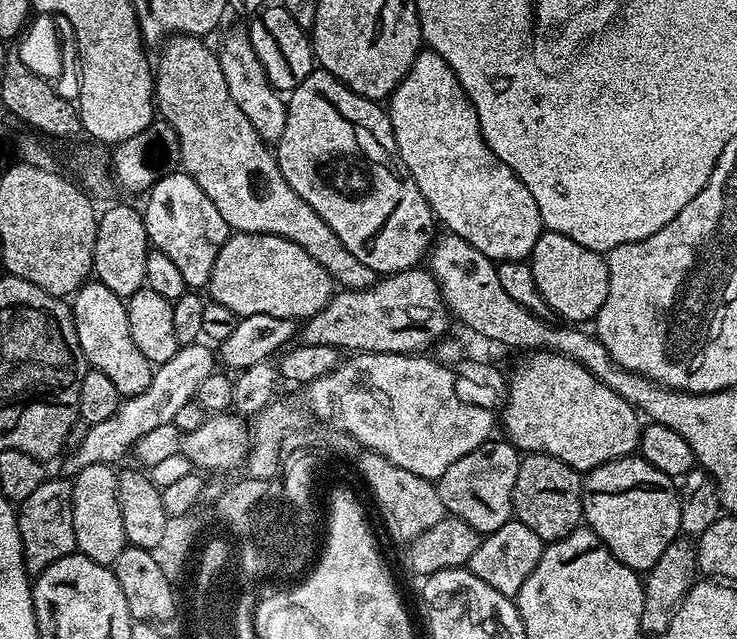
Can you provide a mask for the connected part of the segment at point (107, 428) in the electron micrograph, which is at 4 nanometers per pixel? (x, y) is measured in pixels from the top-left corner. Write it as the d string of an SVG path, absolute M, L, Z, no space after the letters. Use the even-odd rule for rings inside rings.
M202 342L177 347L174 357L159 365L151 378L150 386L142 394L127 397L121 401L118 411L110 419L89 427L88 432L76 447L64 457L61 472L65 477L74 478L88 466L98 464L117 465L137 441L160 426L173 424L174 415L180 407L195 399L203 379L216 370L216 356L209 345ZM72 451L72 452L71 452ZM71 452L71 453L70 453ZM120 461L120 462L118 462Z

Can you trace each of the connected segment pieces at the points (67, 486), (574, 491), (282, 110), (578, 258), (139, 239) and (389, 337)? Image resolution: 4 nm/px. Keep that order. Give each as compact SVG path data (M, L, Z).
M52 478L45 479L44 484L38 486L38 490L34 490L34 494L30 494L30 498L26 498L22 501L16 513L18 530L20 531L22 546L24 547L24 565L26 566L29 577L32 578L39 576L42 570L46 570L46 566L54 566L54 562L58 562L58 558L66 558L77 551L76 539L74 538L72 480L68 478L59 479L60 480L52 480Z
M529 452L518 466L518 478L514 478L512 511L538 538L546 542L566 538L584 520L584 486L581 473L575 472L566 462L545 452Z
M241 29L230 33L226 38L226 44L218 48L217 56L235 105L244 108L247 120L265 143L279 143L286 128L287 103L266 78L247 33Z
M544 230L534 246L530 263L536 289L552 307L553 313L557 317L561 316L561 321L595 321L608 293L608 262L601 253L586 246L578 246L578 242L574 242L574 238L566 238L566 234Z
M116 204L99 213L92 270L95 279L115 296L127 298L145 287L146 258L150 251L143 215L128 204Z
M417 266L407 268L404 272L385 275L362 290L337 291L323 310L303 321L302 340L303 343L314 346L334 346L341 350L349 348L347 351L352 354L420 354L431 349L447 333L444 331L448 328L448 320L450 321L450 313L436 279L431 271Z

